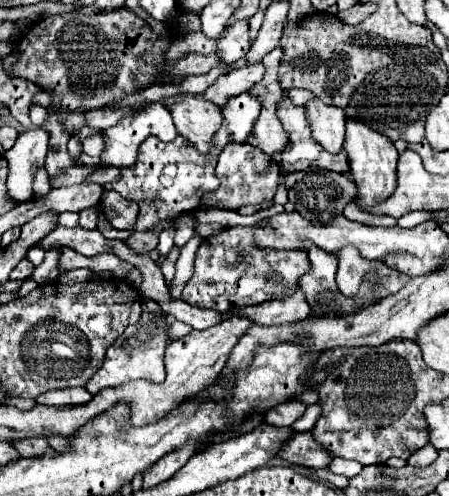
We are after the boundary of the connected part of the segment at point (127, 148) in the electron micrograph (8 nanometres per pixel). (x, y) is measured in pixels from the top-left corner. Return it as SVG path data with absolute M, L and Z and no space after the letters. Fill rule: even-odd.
M149 103L143 111L137 111L133 117L125 117L121 119L113 129L105 129L103 137L105 137L105 151L101 155L101 161L105 165L115 165L115 167L131 167L137 159L137 149L141 145L141 141L145 141L149 135L155 135L163 141L173 141L177 137L177 129L173 125L171 113L169 109L165 109L159 103Z

